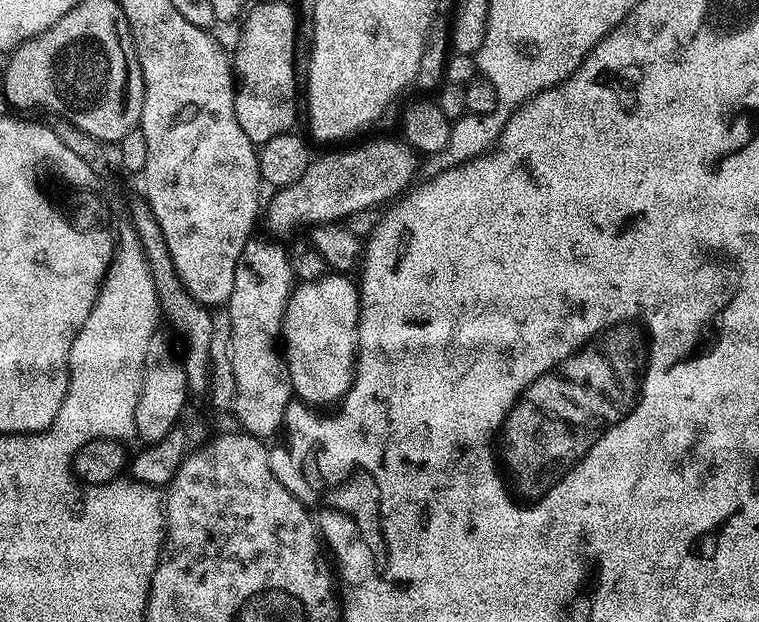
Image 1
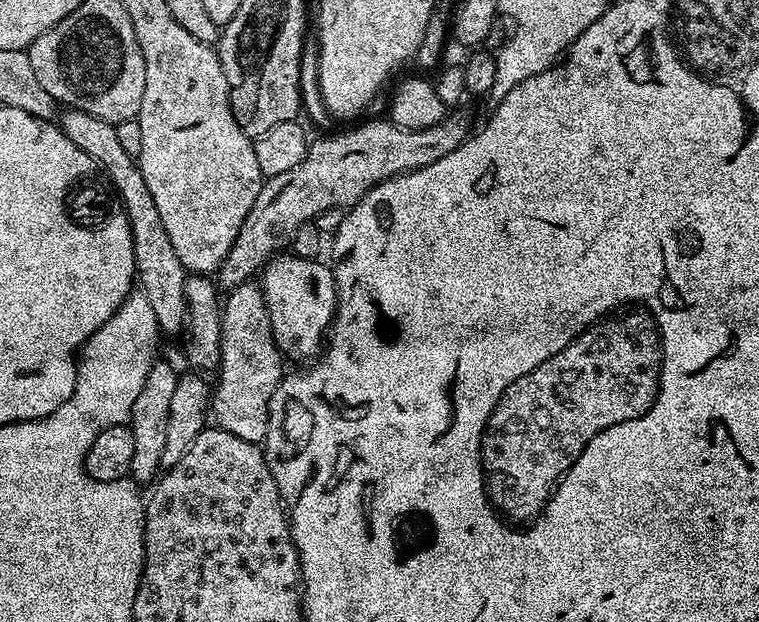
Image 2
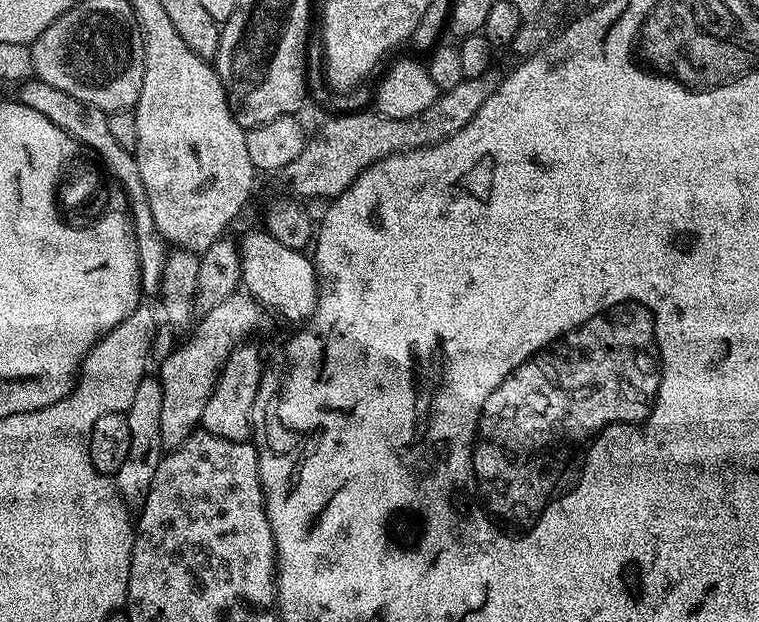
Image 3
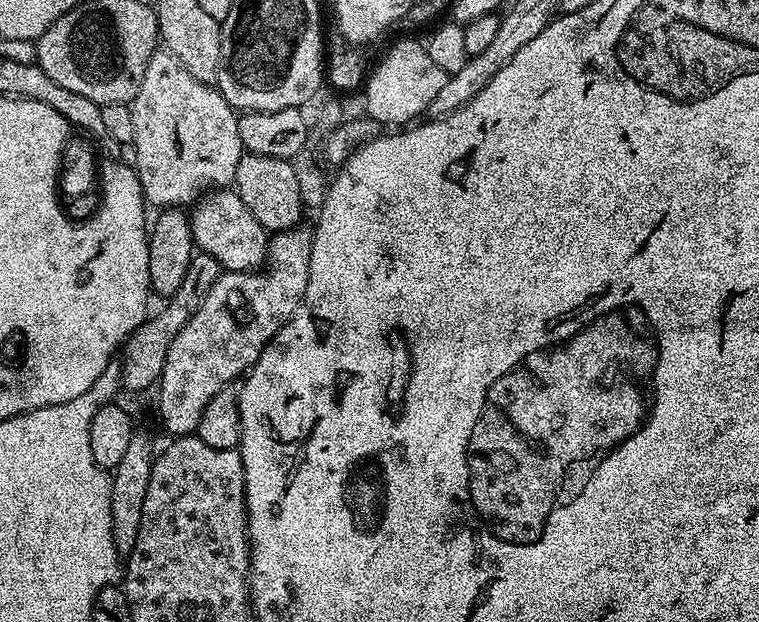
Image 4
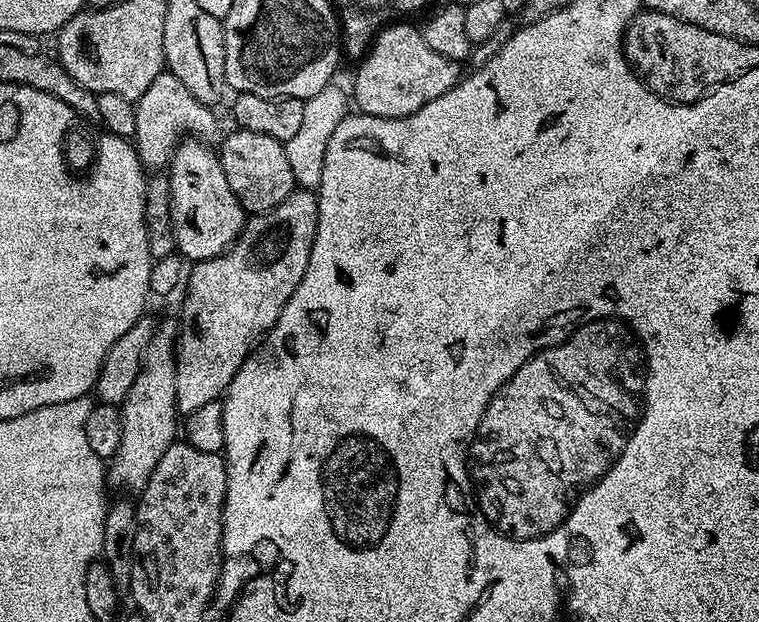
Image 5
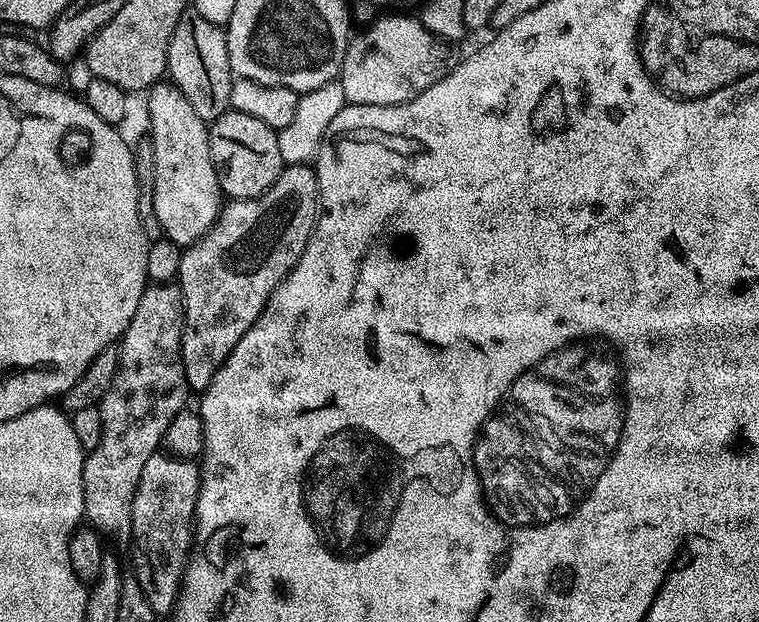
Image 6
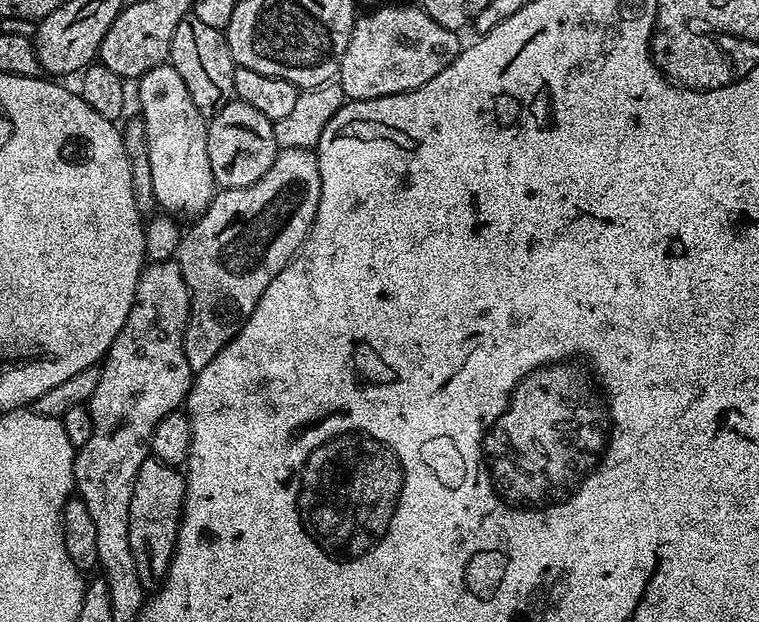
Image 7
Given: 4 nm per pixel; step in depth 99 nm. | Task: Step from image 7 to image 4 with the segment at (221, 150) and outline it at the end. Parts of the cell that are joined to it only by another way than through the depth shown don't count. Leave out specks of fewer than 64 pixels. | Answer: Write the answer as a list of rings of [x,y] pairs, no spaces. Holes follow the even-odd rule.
[[[246,154],[239,160],[233,183],[234,190],[242,198],[243,204],[265,231],[275,234],[297,227],[301,223],[304,207],[300,198],[295,165],[291,161]]]

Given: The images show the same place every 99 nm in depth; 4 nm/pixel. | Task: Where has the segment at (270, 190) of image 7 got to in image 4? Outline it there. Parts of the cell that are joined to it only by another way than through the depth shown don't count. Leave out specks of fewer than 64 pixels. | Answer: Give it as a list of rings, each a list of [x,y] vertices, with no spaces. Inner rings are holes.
[[[297,226],[277,232],[268,241],[268,258],[262,270],[221,271],[206,298],[166,350],[166,362],[158,381],[160,424],[169,437],[191,436],[210,398],[239,381],[262,350],[298,310],[310,278],[311,227]]]

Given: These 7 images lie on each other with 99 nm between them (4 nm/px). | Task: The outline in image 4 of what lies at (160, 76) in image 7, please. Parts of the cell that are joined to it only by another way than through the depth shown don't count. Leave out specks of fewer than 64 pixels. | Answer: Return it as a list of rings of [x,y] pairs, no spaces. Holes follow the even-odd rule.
[[[235,190],[209,192],[212,192],[209,196],[201,195],[197,199],[190,212],[195,247],[214,257],[225,272],[250,272],[259,269],[268,258],[269,233],[250,214]]]

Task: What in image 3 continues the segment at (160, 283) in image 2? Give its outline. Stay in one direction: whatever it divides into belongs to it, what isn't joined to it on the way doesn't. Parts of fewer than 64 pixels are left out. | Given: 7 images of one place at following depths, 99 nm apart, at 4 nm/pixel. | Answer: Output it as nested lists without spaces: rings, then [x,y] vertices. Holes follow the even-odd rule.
[[[29,78],[23,81],[19,88],[19,103],[30,106],[30,110],[38,110],[38,114],[46,114],[46,118],[50,118],[67,136],[71,136],[77,145],[85,144],[80,146],[98,157],[107,175],[118,185],[119,191],[121,188],[128,195],[128,200],[132,203],[130,219],[132,229],[136,232],[138,246],[140,286],[145,293],[159,293],[160,279],[163,277],[163,267],[166,266],[170,248],[154,226],[154,214],[150,214],[150,202],[146,198],[146,186],[142,186],[142,174],[138,174],[136,157],[133,153],[122,150],[122,146],[118,146],[110,130],[108,113],[66,94],[66,90],[58,90],[58,86],[50,86],[50,82]]]

